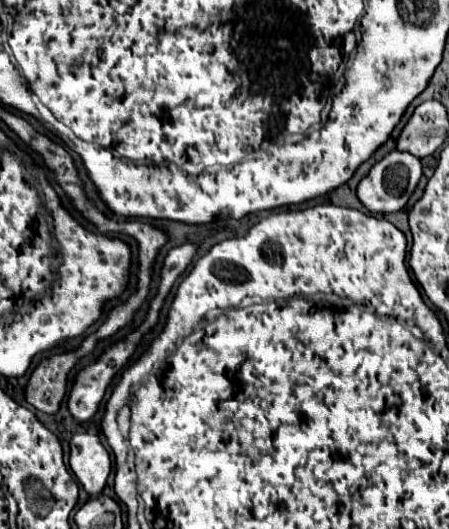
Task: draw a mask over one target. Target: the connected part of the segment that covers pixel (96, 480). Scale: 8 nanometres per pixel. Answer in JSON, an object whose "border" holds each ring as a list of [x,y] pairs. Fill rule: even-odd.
{"border":[[[83,433],[83,435],[75,435],[71,439],[71,457],[69,457],[69,465],[73,469],[73,473],[77,475],[79,483],[85,487],[85,491],[89,495],[99,495],[107,483],[107,477],[111,473],[111,455],[109,451],[103,447],[103,443],[99,441],[99,435],[91,435],[91,433]]]}

